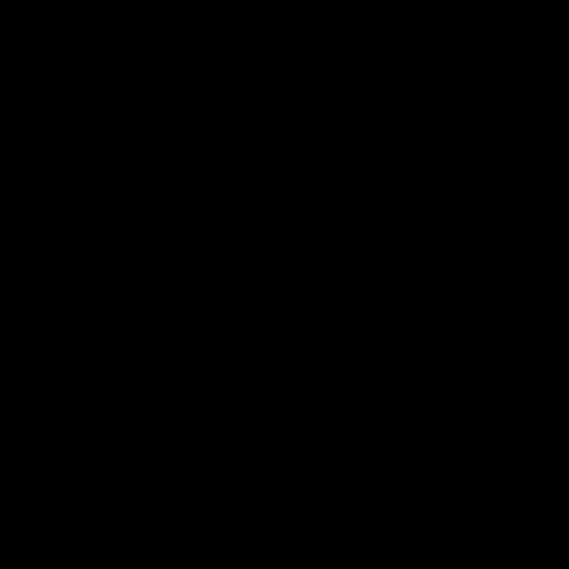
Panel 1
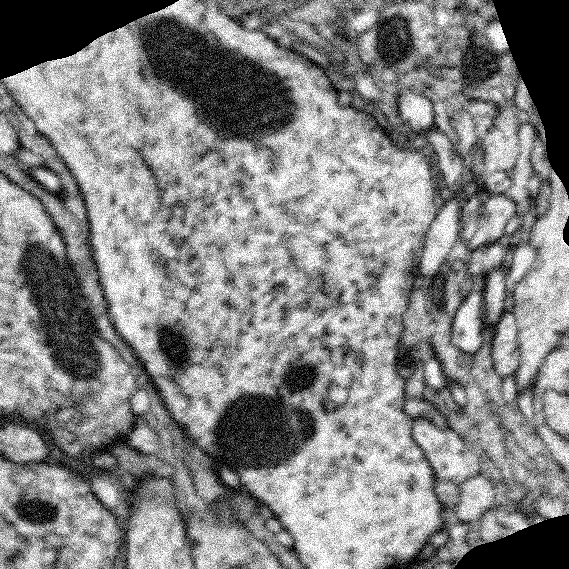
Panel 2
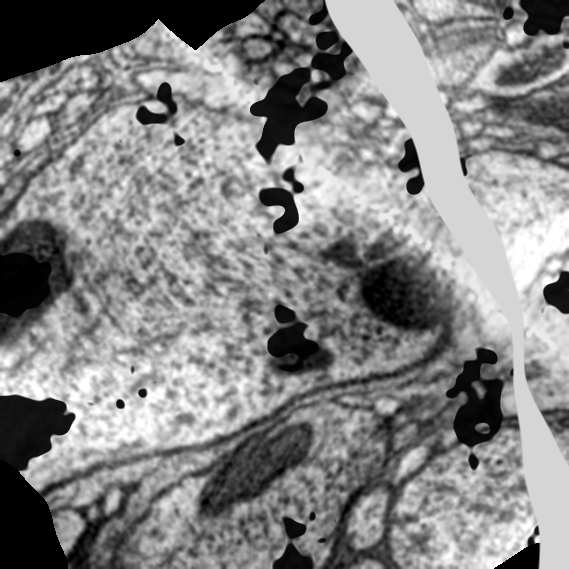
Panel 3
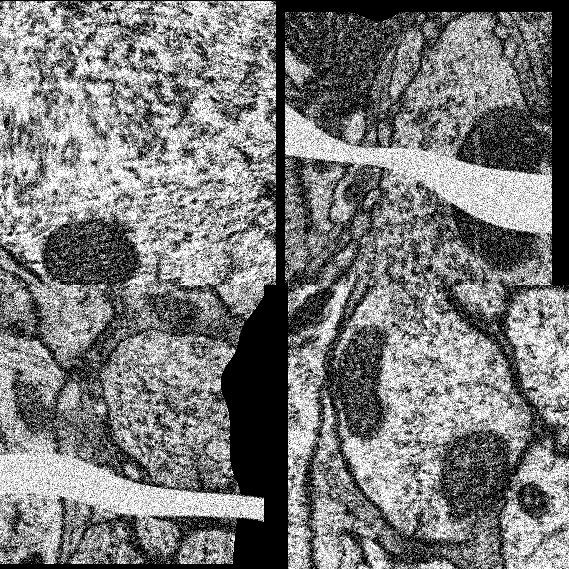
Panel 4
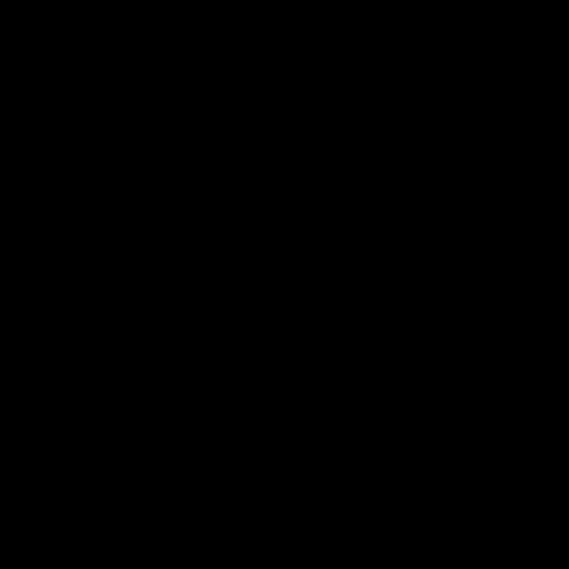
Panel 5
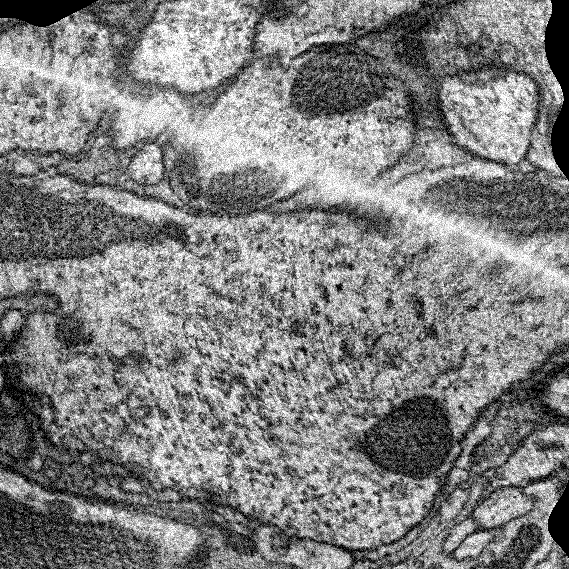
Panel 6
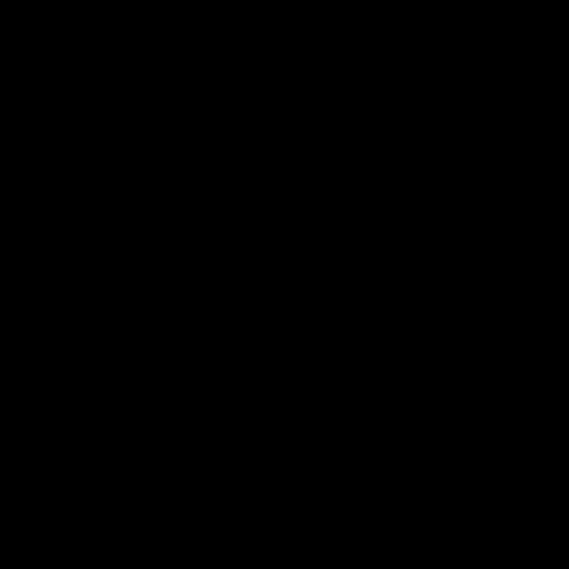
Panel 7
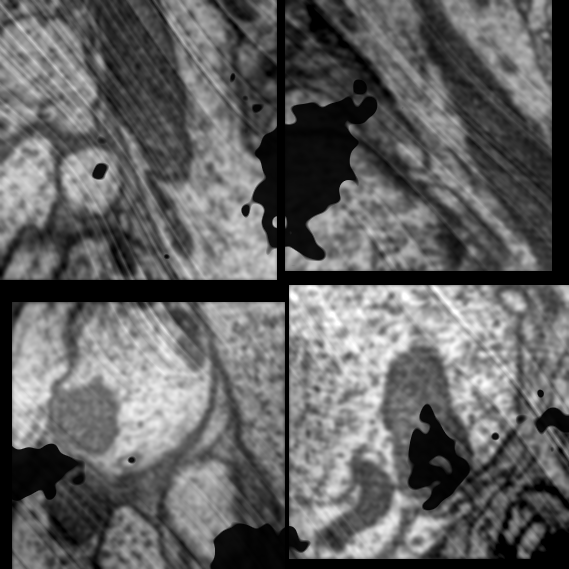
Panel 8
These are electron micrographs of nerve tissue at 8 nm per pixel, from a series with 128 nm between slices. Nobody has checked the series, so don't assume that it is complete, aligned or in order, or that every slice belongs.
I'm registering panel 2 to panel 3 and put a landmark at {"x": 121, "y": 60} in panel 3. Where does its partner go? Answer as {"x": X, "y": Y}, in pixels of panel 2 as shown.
{"x": 474, "y": 149}

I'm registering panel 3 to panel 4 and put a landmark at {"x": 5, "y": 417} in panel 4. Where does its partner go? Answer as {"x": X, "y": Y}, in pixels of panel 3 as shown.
{"x": 441, "y": 339}

